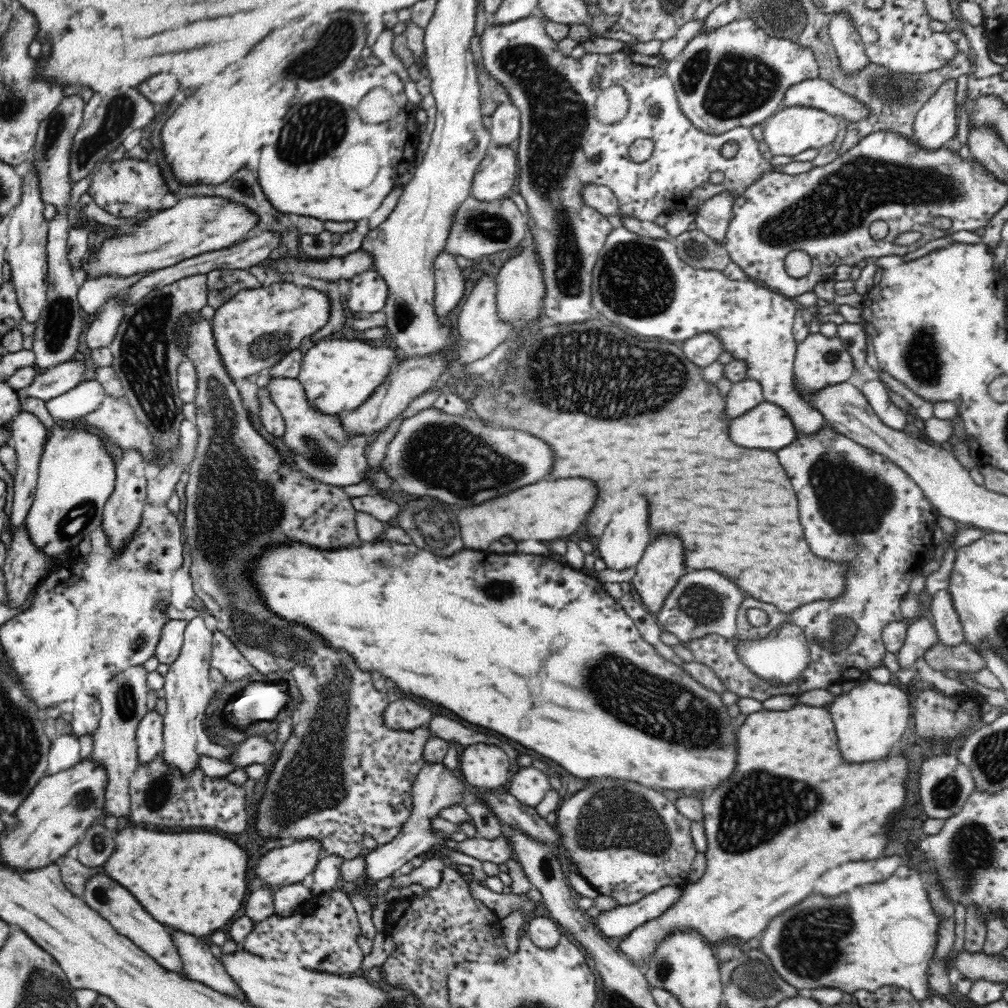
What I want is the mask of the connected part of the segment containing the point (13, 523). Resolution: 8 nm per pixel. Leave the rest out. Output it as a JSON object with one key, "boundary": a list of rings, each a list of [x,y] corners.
{"boundary":[[[22,411],[13,418],[11,424],[12,446],[17,454],[17,471],[14,474],[14,494],[12,496],[12,506],[10,514],[6,514],[6,528],[10,532],[11,538],[15,532],[23,526],[31,504],[33,503],[37,486],[39,462],[43,453],[46,438],[45,424],[40,422],[36,415]]]}

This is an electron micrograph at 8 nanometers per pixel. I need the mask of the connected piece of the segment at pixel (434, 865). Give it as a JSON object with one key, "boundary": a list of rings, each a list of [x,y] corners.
{"boundary":[[[429,855],[429,859],[418,868],[413,868],[411,874],[403,875],[397,872],[392,878],[391,888],[400,890],[409,884],[420,884],[425,889],[436,888],[442,880],[443,868],[446,866],[442,855]]]}

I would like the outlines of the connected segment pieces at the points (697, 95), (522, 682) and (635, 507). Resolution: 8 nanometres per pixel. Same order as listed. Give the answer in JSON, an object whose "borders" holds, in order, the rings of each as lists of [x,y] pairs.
{"borders":[[[[741,17],[709,33],[698,33],[696,37],[689,41],[684,50],[682,50],[676,58],[667,62],[666,74],[670,77],[670,81],[672,81],[681,111],[690,119],[690,122],[693,122],[696,128],[704,132],[717,135],[718,133],[728,132],[736,127],[753,127],[755,124],[760,124],[766,116],[770,116],[770,114],[779,111],[780,108],[778,108],[778,106],[780,106],[780,102],[782,102],[782,98],[784,98],[784,92],[786,92],[792,84],[798,84],[798,82],[808,80],[808,78],[818,78],[816,59],[814,59],[814,55],[810,54],[812,54],[810,49],[800,47],[797,42],[788,39],[777,39],[776,37],[767,35],[752,19]]],[[[383,537],[377,540],[362,540],[360,546],[340,546],[340,548],[330,548],[326,550],[325,548],[316,548],[315,546],[310,546],[306,543],[300,542],[290,542],[290,544],[276,544],[276,546],[268,546],[268,552],[264,552],[256,562],[250,564],[250,572],[248,572],[248,578],[256,584],[256,588],[260,590],[262,594],[262,600],[264,604],[280,618],[286,618],[290,622],[298,622],[298,624],[304,624],[308,626],[310,630],[314,630],[312,633],[320,634],[320,638],[326,640],[326,645],[332,648],[335,652],[348,652],[350,656],[354,656],[357,668],[364,670],[364,672],[378,672],[382,674],[384,678],[392,678],[392,682],[396,684],[396,688],[400,690],[403,694],[412,694],[416,698],[422,698],[422,700],[428,700],[428,702],[434,702],[454,714],[458,714],[460,718],[464,718],[466,722],[472,722],[472,724],[478,724],[478,726],[484,726],[488,730],[494,730],[514,742],[520,742],[522,746],[542,754],[550,760],[554,760],[556,764],[559,764],[570,774],[583,779],[596,780],[598,778],[609,778],[618,779],[620,781],[633,781],[641,786],[655,789],[659,791],[671,791],[671,790],[684,790],[689,794],[690,792],[702,792],[706,788],[716,788],[720,782],[728,780],[730,774],[734,772],[734,766],[736,766],[736,728],[733,728],[730,716],[728,716],[728,708],[724,706],[720,696],[714,693],[712,690],[707,690],[703,688],[700,684],[697,684],[693,678],[691,678],[687,672],[681,668],[681,666],[675,663],[666,661],[662,656],[659,656],[658,652],[652,647],[652,645],[646,643],[642,639],[642,635],[638,633],[638,629],[634,628],[634,621],[630,619],[626,611],[622,609],[619,603],[614,600],[604,589],[602,589],[602,583],[582,573],[579,569],[572,568],[569,564],[564,565],[560,561],[548,557],[548,555],[535,555],[535,554],[524,554],[524,553],[497,553],[495,551],[484,550],[484,551],[473,551],[472,549],[462,549],[460,552],[453,554],[452,556],[438,556],[433,552],[430,552],[424,548],[416,546],[414,542],[410,544],[400,544],[399,542],[394,542],[392,540],[385,539]]],[[[642,498],[624,506],[598,540],[598,554],[606,568],[621,571],[636,566],[650,544],[648,510]]]]}

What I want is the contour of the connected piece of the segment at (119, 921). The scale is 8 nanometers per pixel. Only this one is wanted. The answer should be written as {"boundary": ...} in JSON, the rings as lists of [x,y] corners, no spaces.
{"boundary":[[[98,873],[88,879],[82,898],[86,905],[106,919],[121,936],[126,936],[138,948],[152,957],[154,961],[170,972],[176,972],[182,977],[185,976],[181,956],[168,927],[160,924],[152,915],[149,915],[146,909],[138,903],[138,900],[134,899],[132,893],[128,892],[120,883],[116,883],[110,877]]]}

